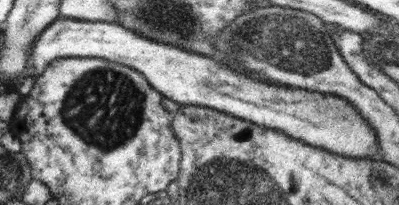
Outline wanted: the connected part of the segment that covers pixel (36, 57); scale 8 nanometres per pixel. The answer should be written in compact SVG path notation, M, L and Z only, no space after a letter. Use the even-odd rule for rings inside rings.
M57 18L47 26L31 46L29 62L22 77L16 84L28 76L38 77L57 59L73 57L101 58L116 64L127 65L144 74L153 89L164 94L178 105L201 106L215 109L228 115L283 131L287 136L304 143L321 147L330 153L379 161L380 146L376 132L370 127L364 116L355 110L351 103L333 95L323 95L316 91L289 88L282 83L259 80L258 77L237 73L211 57L193 53L187 48L169 45L135 30L125 29L118 23L103 21L82 21Z

